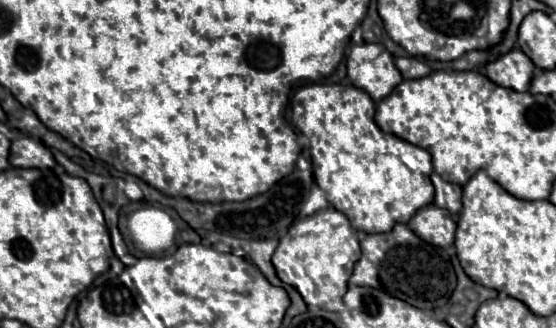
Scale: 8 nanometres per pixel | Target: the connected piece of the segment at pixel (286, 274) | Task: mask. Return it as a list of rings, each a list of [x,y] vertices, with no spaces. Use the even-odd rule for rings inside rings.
[[[328,207],[306,219],[292,223],[288,233],[280,239],[272,263],[278,277],[292,285],[306,305],[314,305],[326,311],[344,311],[344,293],[348,289],[348,279],[352,275],[354,263],[360,259],[360,245],[356,231],[340,211]]]

